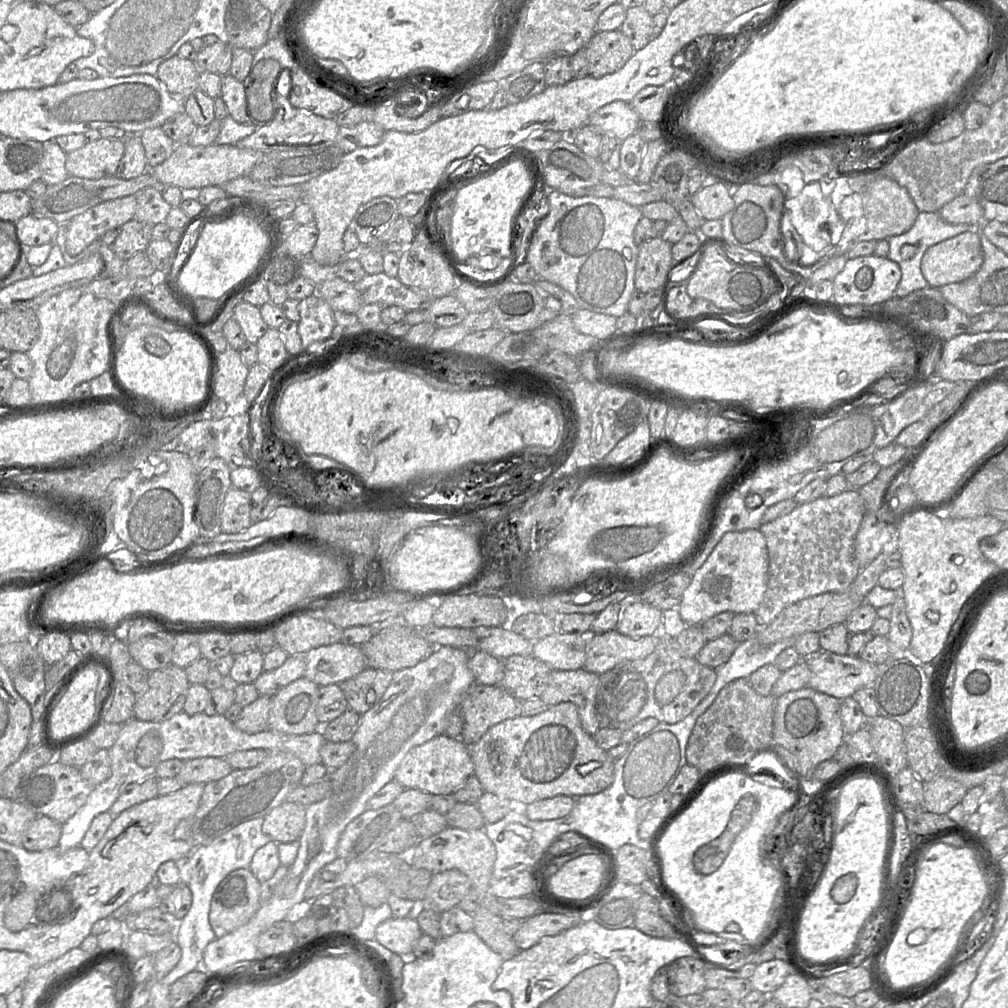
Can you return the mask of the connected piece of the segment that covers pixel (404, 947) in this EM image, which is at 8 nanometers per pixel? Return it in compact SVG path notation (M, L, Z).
M391 917L377 926L375 939L392 952L409 957L414 942L422 934L414 917Z

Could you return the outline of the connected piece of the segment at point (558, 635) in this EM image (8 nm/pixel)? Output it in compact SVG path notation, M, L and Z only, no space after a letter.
M557 629L555 633L533 643L532 655L548 664L552 670L575 670L583 668L586 647L587 636L565 633Z

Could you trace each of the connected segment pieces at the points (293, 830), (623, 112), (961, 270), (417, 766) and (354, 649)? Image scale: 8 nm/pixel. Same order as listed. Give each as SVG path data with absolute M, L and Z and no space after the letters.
M285 801L264 817L262 831L276 843L292 843L299 841L305 827L306 807Z
M616 100L596 110L588 119L589 126L603 134L610 134L623 141L636 133L640 116L629 102Z
M980 227L929 247L921 260L921 273L932 288L964 281L983 263Z
M442 734L412 748L396 770L394 781L405 789L417 789L430 795L449 795L472 775L474 775L474 763L470 748L461 739L452 739Z
M336 642L311 649L305 654L304 677L319 687L340 684L366 668L360 646Z

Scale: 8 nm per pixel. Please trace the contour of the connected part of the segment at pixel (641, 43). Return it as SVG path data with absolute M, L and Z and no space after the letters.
M643 5L627 9L620 30L629 38L635 51L644 48L652 39L653 15Z

